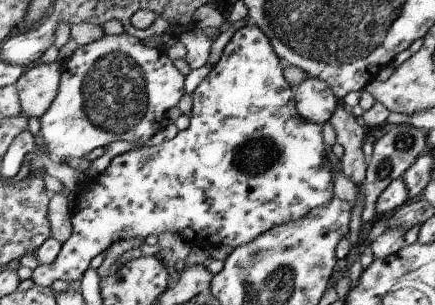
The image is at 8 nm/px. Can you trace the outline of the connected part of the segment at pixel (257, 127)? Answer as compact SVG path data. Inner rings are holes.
M247 20L245 22L246 24L240 27L230 38L223 49L219 62L211 68L208 75L192 93L193 106L190 124L187 129L179 130L173 139L155 147L135 147L115 156L104 171L94 177L86 178L78 185L78 188L73 192L75 194L75 213L70 216L72 223L71 235L62 243L59 255L51 265L37 266L33 270L32 277L39 286L50 287L53 281L57 281L57 279L68 282L79 281L83 272L89 267L91 259L95 255L108 250L112 243L119 240L137 237L145 240L151 234L158 236L167 232L177 232L191 244L192 248L205 250L217 245L231 245L231 247L236 248L244 243L249 243L259 234L265 233L272 227L295 221L310 212L314 207L322 206L331 201L334 196L334 179L328 166L327 145L322 136L322 125L306 122L297 113L294 95L284 76L285 64L274 52L270 44L270 38L253 21Z

